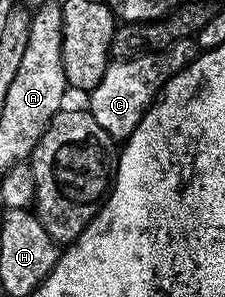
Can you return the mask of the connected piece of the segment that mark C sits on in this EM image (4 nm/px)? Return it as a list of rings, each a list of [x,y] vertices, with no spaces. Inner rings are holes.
[[[179,38],[173,45],[157,54],[110,61],[103,80],[99,80],[99,84],[88,95],[89,113],[113,139],[128,139],[149,111],[150,103],[156,99],[161,87],[167,85],[170,78],[175,77],[187,65],[194,50],[193,38]]]

